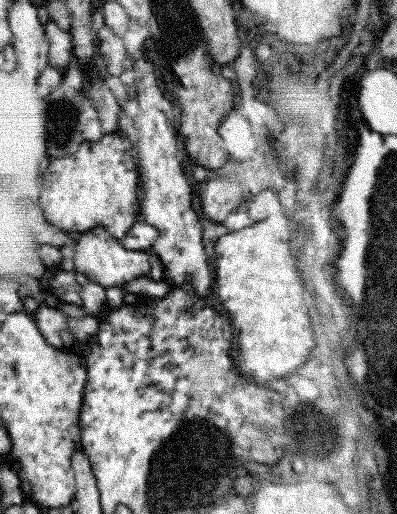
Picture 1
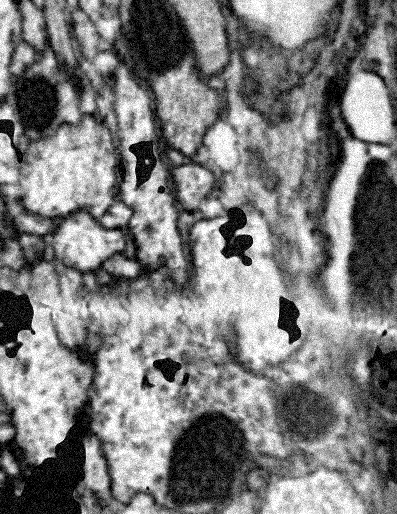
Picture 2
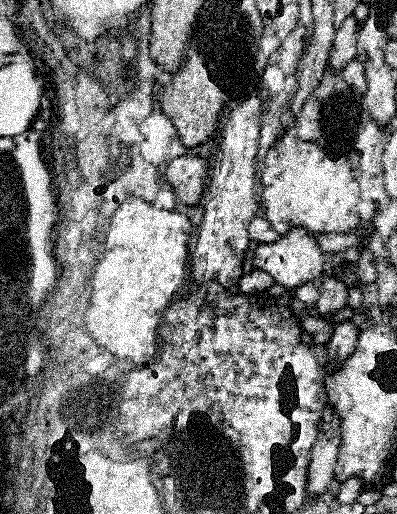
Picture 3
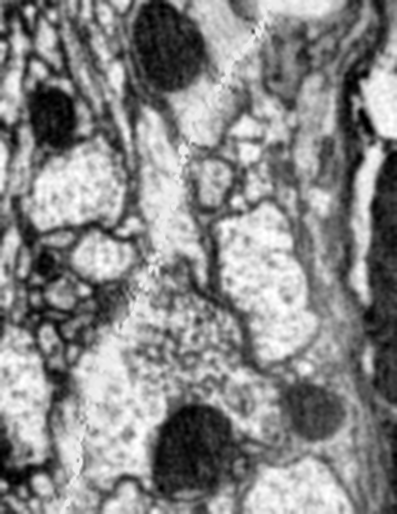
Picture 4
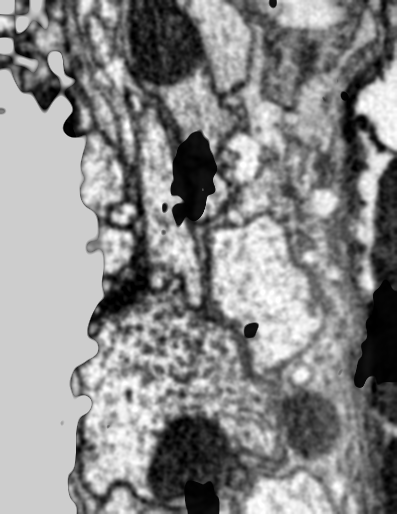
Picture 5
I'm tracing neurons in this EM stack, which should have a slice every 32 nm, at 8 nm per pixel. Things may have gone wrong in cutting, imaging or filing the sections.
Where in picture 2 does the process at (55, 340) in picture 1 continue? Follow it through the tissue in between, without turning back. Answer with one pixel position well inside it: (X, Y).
(72, 334)

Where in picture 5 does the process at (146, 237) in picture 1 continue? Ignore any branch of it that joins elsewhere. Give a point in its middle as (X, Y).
(125, 214)

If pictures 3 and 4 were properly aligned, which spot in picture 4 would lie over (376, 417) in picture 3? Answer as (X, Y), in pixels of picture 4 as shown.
(15, 413)

